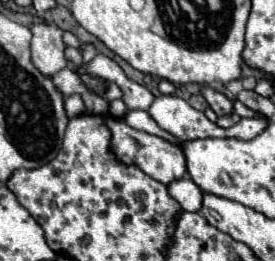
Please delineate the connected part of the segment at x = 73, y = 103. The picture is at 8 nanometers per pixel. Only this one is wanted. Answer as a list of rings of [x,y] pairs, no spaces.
[[[70,95],[70,97],[66,97],[64,109],[66,109],[66,115],[68,115],[68,117],[76,117],[76,115],[82,115],[82,113],[86,111],[80,95]]]

